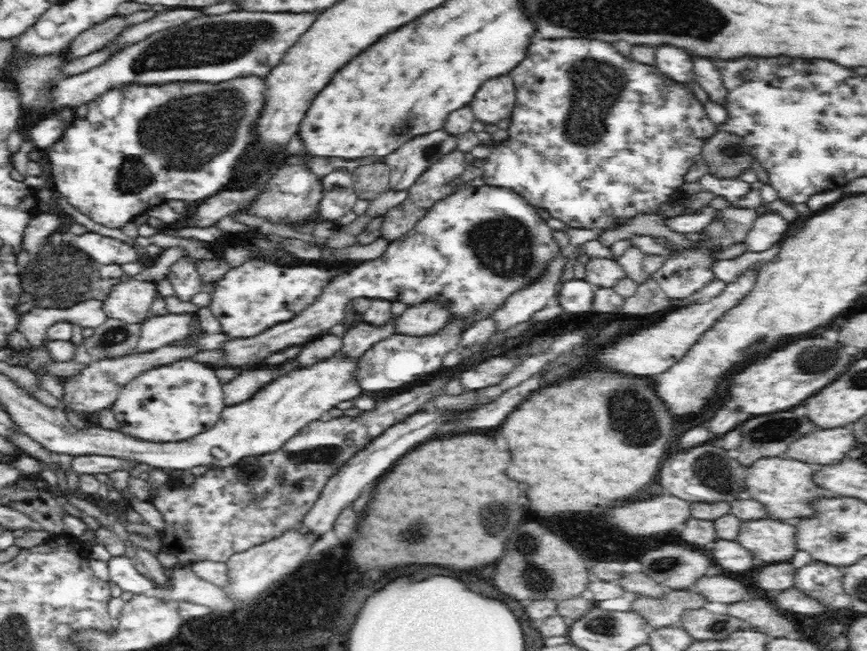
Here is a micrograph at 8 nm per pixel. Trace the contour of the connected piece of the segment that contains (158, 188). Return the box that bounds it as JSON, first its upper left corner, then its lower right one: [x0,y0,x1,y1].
[46,78,264,228]

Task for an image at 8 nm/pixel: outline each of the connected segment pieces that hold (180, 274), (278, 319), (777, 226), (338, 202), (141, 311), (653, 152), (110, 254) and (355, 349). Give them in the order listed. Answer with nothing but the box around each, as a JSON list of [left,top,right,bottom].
[[166,257,204,301],[209,258,330,338],[745,210,788,252],[292,170,358,234],[104,279,158,325],[482,38,717,229],[62,231,139,266],[339,321,394,358]]

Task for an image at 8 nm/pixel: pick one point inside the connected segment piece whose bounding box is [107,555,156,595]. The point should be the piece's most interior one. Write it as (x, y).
(121, 570)

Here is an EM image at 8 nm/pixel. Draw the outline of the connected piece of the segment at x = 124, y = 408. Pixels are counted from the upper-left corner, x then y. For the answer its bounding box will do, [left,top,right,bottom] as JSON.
[111,358,227,443]

